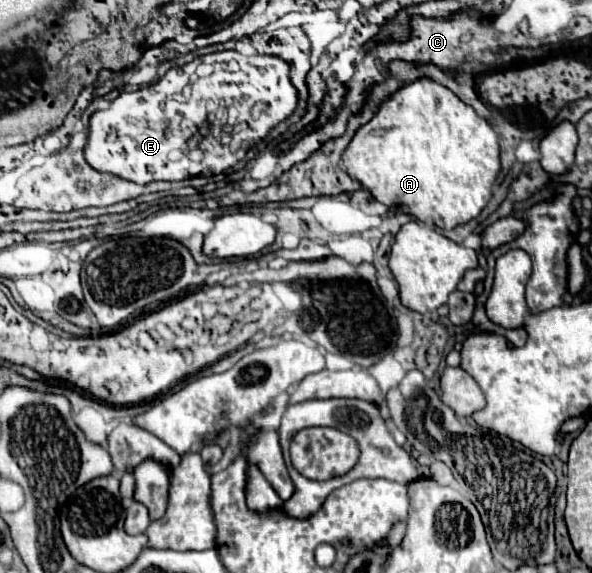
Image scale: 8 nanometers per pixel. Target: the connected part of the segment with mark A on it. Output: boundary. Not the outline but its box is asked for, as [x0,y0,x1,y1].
[344,79,500,229]

